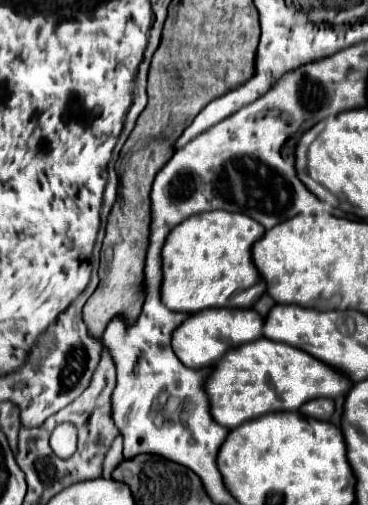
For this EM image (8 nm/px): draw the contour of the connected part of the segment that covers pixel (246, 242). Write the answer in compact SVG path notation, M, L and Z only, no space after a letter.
M212 210L194 214L188 220L180 222L168 234L164 248L162 248L162 286L160 298L162 302L174 312L200 312L206 308L250 308L252 304L266 292L266 284L260 278L258 270L252 262L252 244L260 240L264 228L244 214L226 212L226 210Z

